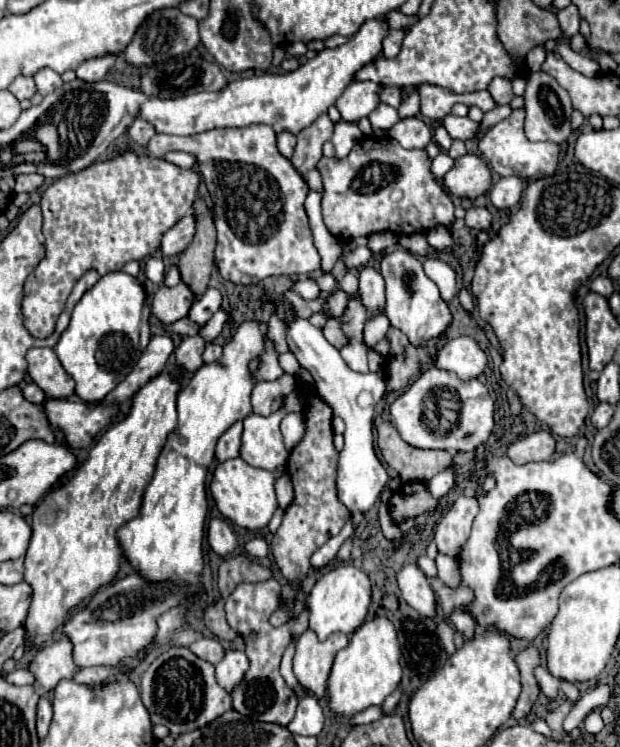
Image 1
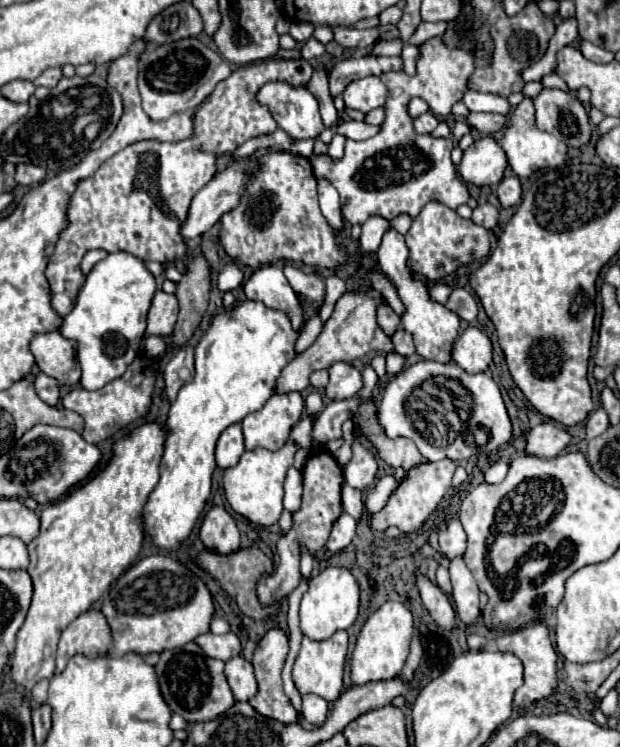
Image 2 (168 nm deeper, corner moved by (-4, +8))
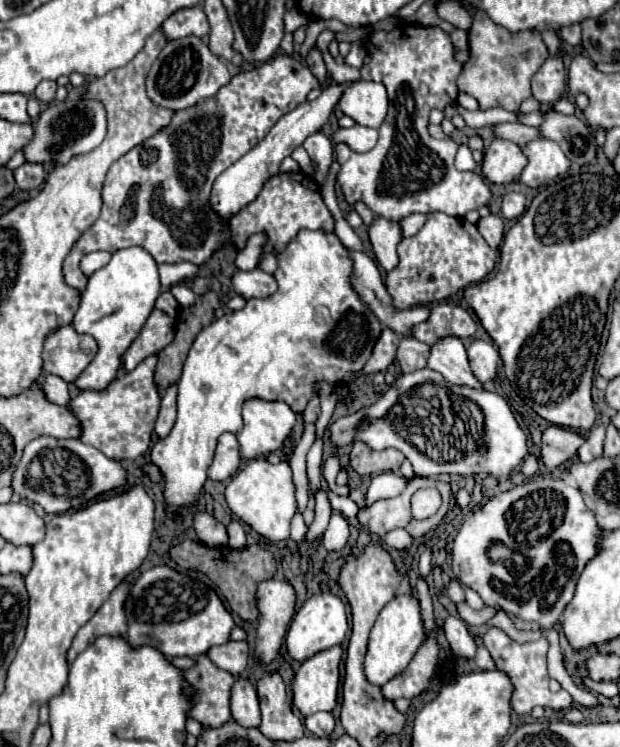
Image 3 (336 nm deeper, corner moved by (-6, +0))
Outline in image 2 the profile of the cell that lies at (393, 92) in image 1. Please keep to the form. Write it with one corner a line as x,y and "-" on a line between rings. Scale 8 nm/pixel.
440,38
426,40
422,46
418,46
418,50
420,58
416,64
416,76
408,76
404,72
388,72
380,76
388,88
388,98
384,104
386,120
374,138
364,142
346,140
344,156
340,160
330,158
328,154
310,156
316,178
330,180
340,192
342,216
352,226
362,226
370,216
394,220
400,214
408,214
416,218
432,200
456,210
470,198
466,184
462,184
450,160
450,150
454,148
452,140
416,134
406,108
410,98
418,96
427,102
432,113
450,114
456,100
462,100
464,92
470,88
468,84
474,72
474,58
464,50
446,48

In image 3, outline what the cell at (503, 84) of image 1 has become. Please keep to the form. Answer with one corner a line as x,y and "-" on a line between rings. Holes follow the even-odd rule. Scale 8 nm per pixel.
482,10
474,12
474,22
468,32
468,46
470,46
470,58
464,64
464,70
458,78
458,90
474,96
480,104
480,110
488,108
504,108
504,110
518,110
522,100
532,96
530,80
536,74
536,70
544,64
548,58
548,50
536,30
524,30
524,32
508,32
502,26
494,24
488,14
-
512,56
516,58
514,68
504,68
500,62

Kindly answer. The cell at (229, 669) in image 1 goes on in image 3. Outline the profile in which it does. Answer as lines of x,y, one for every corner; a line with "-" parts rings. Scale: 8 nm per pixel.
236,680
232,686
232,718
244,728
260,726
260,708
256,690
248,680

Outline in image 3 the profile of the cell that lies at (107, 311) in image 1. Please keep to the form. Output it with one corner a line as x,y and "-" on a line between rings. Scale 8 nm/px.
142,246
116,250
112,260
88,278
88,286
82,294
82,302
72,320
72,326
80,334
94,336
100,350
88,368
74,380
80,390
104,390
116,378
120,370
120,354
124,354
124,350
132,344
132,338
136,338
140,326
154,310
158,294
158,264

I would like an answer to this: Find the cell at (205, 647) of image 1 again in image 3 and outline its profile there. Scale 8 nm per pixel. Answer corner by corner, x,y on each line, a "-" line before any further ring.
226,642
220,646
212,646
206,654
218,668
238,676
248,664
248,644
246,642

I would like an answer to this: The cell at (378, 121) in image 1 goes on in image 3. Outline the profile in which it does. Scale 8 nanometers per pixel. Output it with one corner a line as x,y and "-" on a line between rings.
354,126
354,128
338,128
332,136
334,144
346,144
350,150
358,152
358,154
364,154
368,150
374,148
376,144
376,138
378,138
378,130
374,128
368,128
368,126

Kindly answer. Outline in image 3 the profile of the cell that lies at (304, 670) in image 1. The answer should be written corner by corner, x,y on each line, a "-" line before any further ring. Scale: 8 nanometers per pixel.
334,646
322,650
302,662
294,676
292,692
294,692
294,706
300,710
302,716
312,716
314,712
332,712
336,706
338,696
338,682
340,682
340,658
342,648

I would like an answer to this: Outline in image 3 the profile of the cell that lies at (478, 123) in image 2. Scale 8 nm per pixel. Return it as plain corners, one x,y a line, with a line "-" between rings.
516,122
516,124
498,124
498,126
496,126
496,136
506,138
506,140
512,140
512,142
516,142
518,146
526,146
528,142
542,138
540,128
524,126
524,124
518,124
518,122

